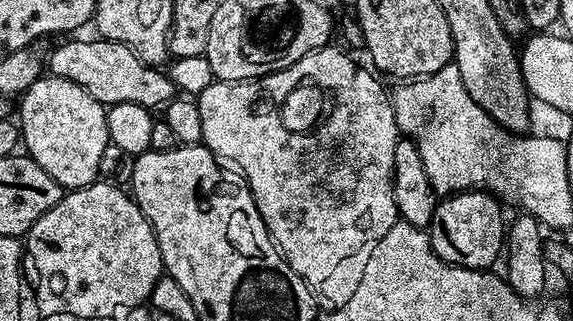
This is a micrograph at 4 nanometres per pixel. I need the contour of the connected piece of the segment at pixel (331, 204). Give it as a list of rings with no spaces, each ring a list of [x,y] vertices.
[[[328,45],[319,51],[314,51],[305,57],[301,57],[301,61],[297,61],[293,65],[289,65],[280,71],[275,71],[271,75],[263,75],[260,79],[248,79],[241,83],[221,83],[214,81],[211,82],[203,92],[197,95],[199,112],[201,113],[202,146],[208,147],[208,149],[213,152],[216,159],[222,161],[224,164],[230,165],[242,175],[243,181],[247,184],[247,188],[250,189],[253,201],[257,205],[259,216],[263,219],[265,229],[271,234],[271,240],[275,242],[275,246],[279,248],[280,255],[282,255],[284,261],[293,269],[293,273],[297,273],[297,277],[301,277],[306,283],[315,283],[315,279],[323,279],[323,271],[331,271],[331,267],[335,267],[335,263],[339,263],[339,259],[343,259],[343,255],[351,255],[351,251],[355,251],[355,247],[359,247],[359,243],[367,243],[367,239],[380,239],[381,237],[385,237],[385,233],[389,233],[389,229],[393,229],[393,225],[400,222],[397,201],[393,197],[393,153],[395,152],[395,144],[398,143],[401,138],[401,132],[395,120],[395,110],[391,104],[388,88],[383,88],[382,85],[374,79],[376,76],[372,74],[370,70],[368,71],[369,72],[363,67],[358,67],[345,52],[338,51],[335,45]]]

